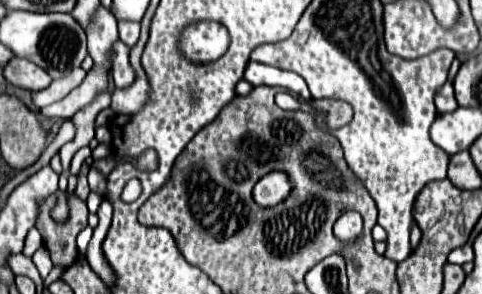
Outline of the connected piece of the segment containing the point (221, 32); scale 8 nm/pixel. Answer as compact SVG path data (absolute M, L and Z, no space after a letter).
M200 21L180 34L180 53L192 63L210 63L220 59L230 45L227 29L218 22Z

